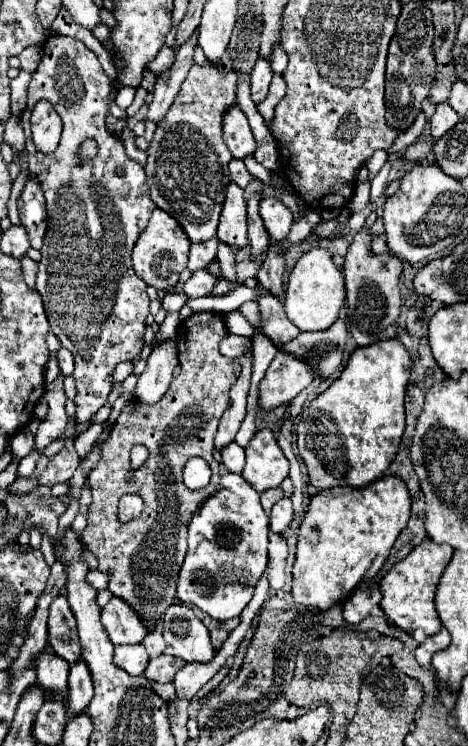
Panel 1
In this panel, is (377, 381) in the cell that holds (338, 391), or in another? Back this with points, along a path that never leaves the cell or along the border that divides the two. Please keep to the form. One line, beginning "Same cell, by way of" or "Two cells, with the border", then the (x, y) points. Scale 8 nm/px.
Same cell, by way of (359, 392)

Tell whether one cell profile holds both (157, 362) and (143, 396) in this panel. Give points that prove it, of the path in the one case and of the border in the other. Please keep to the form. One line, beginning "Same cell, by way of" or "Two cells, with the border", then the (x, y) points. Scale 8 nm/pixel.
Same cell, by way of (149, 379)

